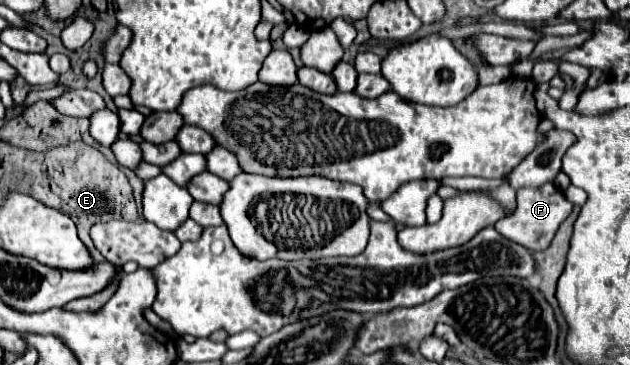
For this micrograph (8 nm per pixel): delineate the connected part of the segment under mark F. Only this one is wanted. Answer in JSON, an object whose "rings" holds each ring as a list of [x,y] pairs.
{"rings":[[[546,184],[546,186],[540,186],[538,190],[534,188],[526,188],[526,190],[518,190],[518,208],[512,216],[506,216],[502,220],[496,222],[496,230],[516,242],[516,244],[522,244],[524,248],[532,250],[532,252],[540,252],[540,250],[546,250],[558,230],[558,226],[570,216],[572,212],[572,204],[564,198],[562,190],[556,188],[554,184]]]}

